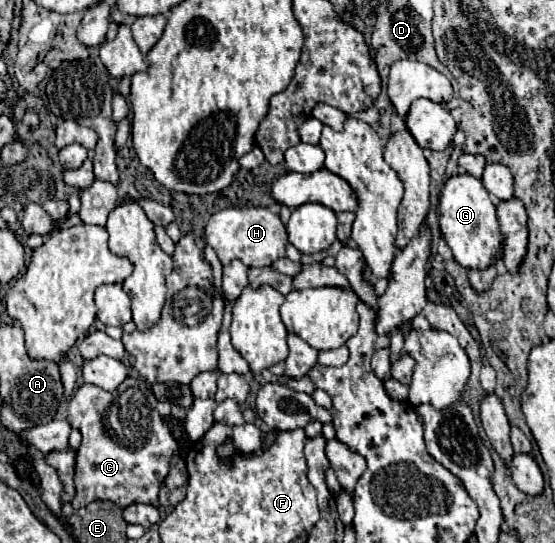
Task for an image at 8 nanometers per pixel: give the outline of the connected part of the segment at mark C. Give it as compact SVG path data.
M128 377L114 393L88 383L80 385L68 403L70 423L82 431L82 445L76 451L76 497L72 499L76 509L94 499L110 499L120 507L132 503L158 505L158 489L178 445L158 415L156 403L150 385L140 377Z

